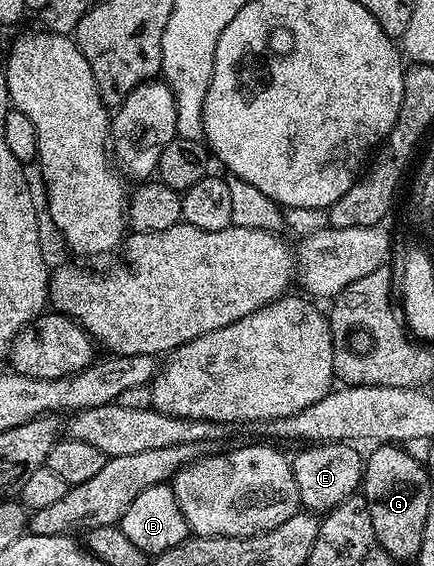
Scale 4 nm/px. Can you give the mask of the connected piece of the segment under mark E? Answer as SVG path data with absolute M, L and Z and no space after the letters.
M349 442L341 443L315 443L306 445L303 451L298 451L292 455L292 473L296 477L296 489L301 506L311 513L325 513L331 511L340 501L344 501L348 496L355 494L362 486L362 469L364 466L363 452L358 452L357 446Z

